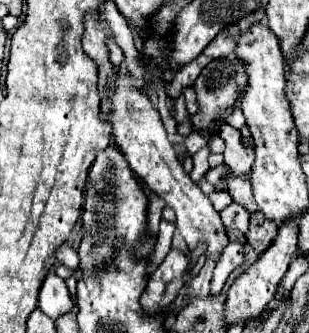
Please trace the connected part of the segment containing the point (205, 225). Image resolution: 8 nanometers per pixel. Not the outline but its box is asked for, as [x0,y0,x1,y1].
[82,16,228,256]

